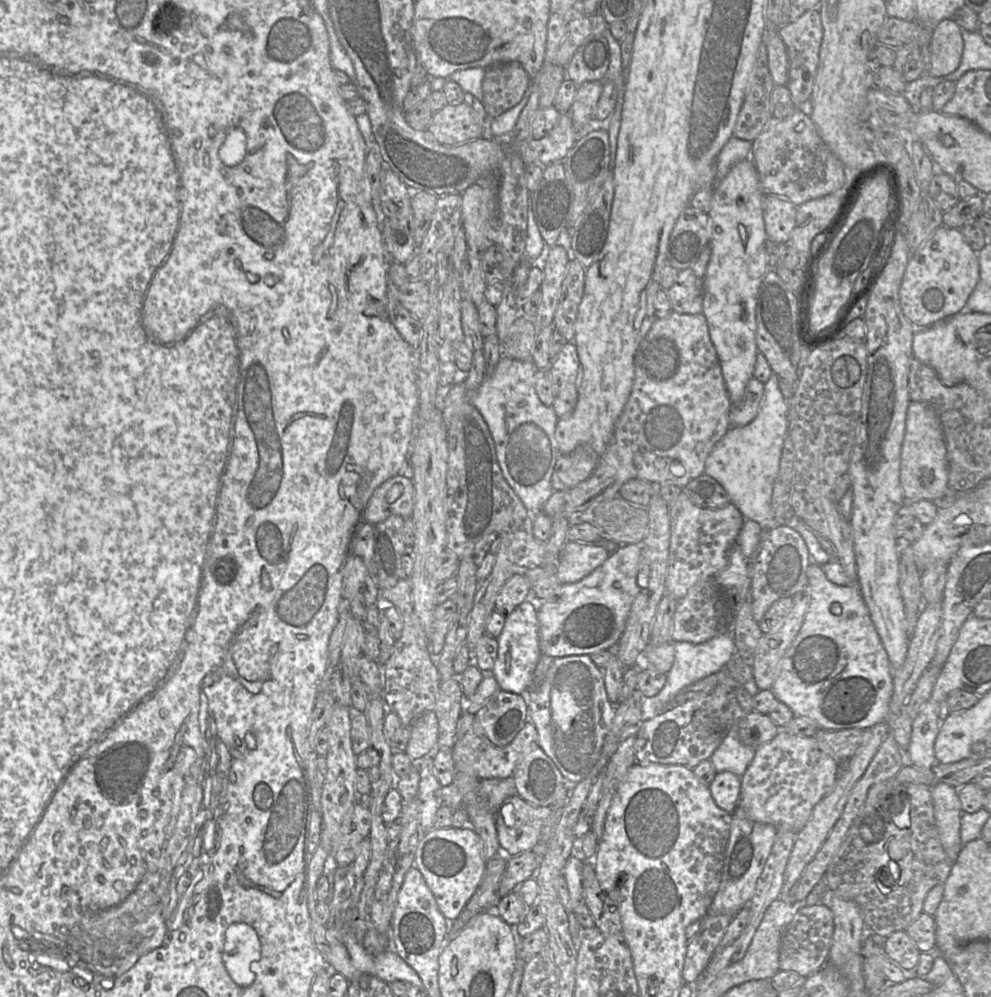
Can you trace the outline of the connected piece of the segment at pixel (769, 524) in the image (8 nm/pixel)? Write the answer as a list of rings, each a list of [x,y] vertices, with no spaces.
[[[773,372],[764,384],[764,392],[756,417],[742,427],[730,427],[714,445],[705,461],[704,474],[716,479],[727,491],[730,502],[746,520],[753,520],[764,529],[770,530],[786,525],[801,534],[812,562],[823,565],[831,560],[821,547],[818,535],[802,520],[793,515],[777,521],[771,508],[772,492],[780,466],[785,436],[788,435],[788,406],[779,388],[779,377]]]

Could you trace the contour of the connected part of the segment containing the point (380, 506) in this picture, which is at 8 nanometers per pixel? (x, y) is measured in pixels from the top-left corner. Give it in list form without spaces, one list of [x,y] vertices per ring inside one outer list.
[[[395,475],[374,490],[363,510],[362,518],[373,525],[391,515],[411,518],[414,494],[413,480],[403,475]]]

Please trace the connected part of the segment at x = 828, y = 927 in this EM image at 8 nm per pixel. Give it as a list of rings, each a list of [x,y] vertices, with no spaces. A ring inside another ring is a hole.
[[[824,904],[798,905],[798,909],[787,926],[781,941],[779,968],[794,971],[806,978],[820,970],[828,961],[834,934],[834,916]]]

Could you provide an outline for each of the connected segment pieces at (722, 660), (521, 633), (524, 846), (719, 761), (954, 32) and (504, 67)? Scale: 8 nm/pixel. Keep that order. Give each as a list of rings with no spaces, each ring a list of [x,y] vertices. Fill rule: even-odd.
[[[731,623],[728,631],[704,643],[693,644],[684,641],[673,643],[675,648],[675,659],[672,668],[666,674],[666,683],[658,695],[650,698],[653,704],[655,704],[655,708],[660,710],[665,710],[676,694],[683,688],[719,672],[732,662],[735,657],[738,657],[736,655],[735,641],[731,632]]]
[[[525,600],[505,618],[502,632],[496,638],[498,652],[492,669],[493,677],[501,690],[525,694],[530,684],[532,674],[542,654],[539,648],[537,611],[534,605]]]
[[[518,794],[504,800],[496,814],[496,828],[500,850],[507,859],[531,850],[538,843],[541,827],[551,810],[549,806],[532,805]],[[504,804],[510,804],[514,809],[508,812],[513,819],[511,826],[507,826],[502,815]]]
[[[733,724],[710,760],[717,773],[730,771],[742,777],[753,761],[755,753],[754,747],[744,745],[740,741],[738,725]]]
[[[952,19],[942,20],[933,30],[929,44],[929,74],[946,76],[960,65],[963,52],[962,29]]]
[[[517,61],[496,64],[484,69],[481,102],[488,117],[493,119],[521,101],[531,84],[531,78]]]

